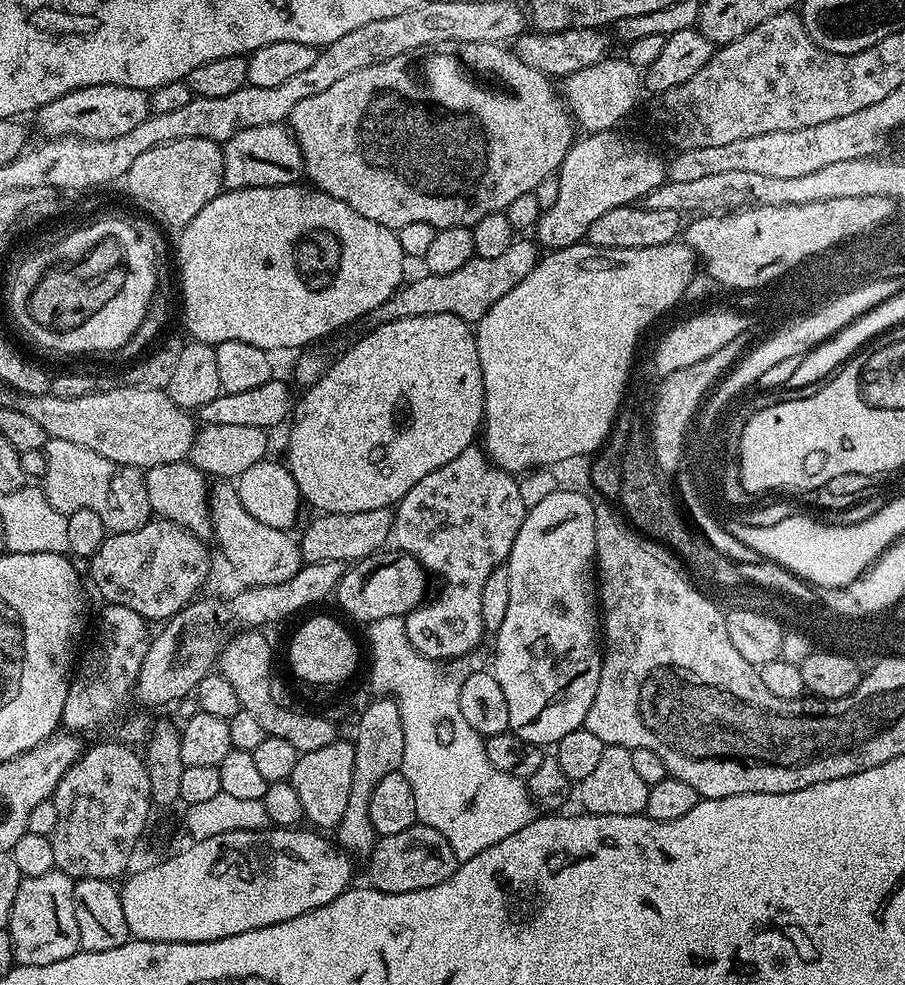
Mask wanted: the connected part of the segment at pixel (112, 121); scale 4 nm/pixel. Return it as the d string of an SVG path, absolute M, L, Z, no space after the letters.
M113 84L86 86L70 94L62 94L62 98L54 98L54 102L43 104L34 116L36 128L44 138L57 136L77 136L83 140L122 138L122 134L134 130L134 126L146 122L152 110L148 98L149 93L142 88Z

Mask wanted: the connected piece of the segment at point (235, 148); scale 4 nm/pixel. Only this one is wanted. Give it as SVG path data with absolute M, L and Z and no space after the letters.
M271 124L270 126L254 126L251 130L238 130L234 138L223 141L222 147L222 178L224 188L273 188L279 184L294 184L305 175L302 150L298 146L295 136L284 124Z

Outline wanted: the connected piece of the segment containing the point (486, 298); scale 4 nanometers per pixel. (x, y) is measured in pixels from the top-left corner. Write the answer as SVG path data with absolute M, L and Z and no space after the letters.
M528 238L513 239L510 250L504 251L498 258L482 258L475 255L470 262L466 262L466 266L462 266L462 270L433 276L420 274L413 284L405 283L397 288L393 296L386 298L382 306L374 309L370 313L371 323L385 324L402 318L418 318L430 314L454 314L469 322L479 322L486 310L490 310L490 306L498 302L498 298L510 294L510 290L514 290L514 286L518 286L518 282L522 282L522 278L526 278L530 270L534 270L538 248L531 239L524 239Z

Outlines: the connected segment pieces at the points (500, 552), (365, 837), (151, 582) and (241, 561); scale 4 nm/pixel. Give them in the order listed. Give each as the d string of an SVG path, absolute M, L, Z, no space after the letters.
M480 446L462 450L458 458L450 458L450 462L438 466L434 474L426 474L426 478L410 486L408 493L395 505L391 543L404 555L413 556L425 572L444 583L433 600L432 597L425 599L423 604L403 617L406 638L426 659L459 661L486 639L482 622L482 589L493 570L507 561L514 538L518 538L518 530L522 530L525 511L519 479L491 463Z
M391 698L369 699L366 710L355 721L354 728L354 774L350 777L350 798L346 801L342 822L338 822L334 829L334 840L349 856L364 858L372 851L378 839L370 822L370 797L374 795L374 786L378 786L386 774L400 771L406 738L402 734L402 714L398 714L398 706Z
M153 518L138 530L113 532L90 557L88 572L102 600L134 610L150 622L163 622L191 603L208 580L209 545L169 520Z
M213 483L208 494L208 505L214 544L220 547L225 562L232 567L232 572L241 580L241 585L249 588L278 586L278 582L286 582L298 574L302 563L299 543L293 537L291 540L285 529L266 526L250 515L246 506L242 506L231 483Z

